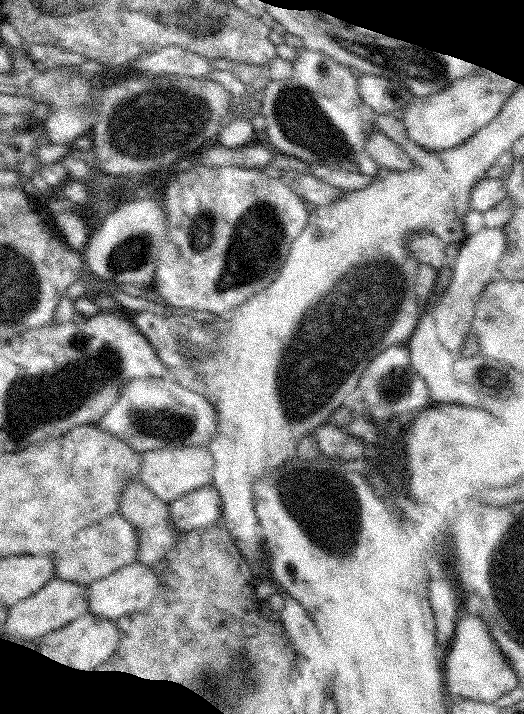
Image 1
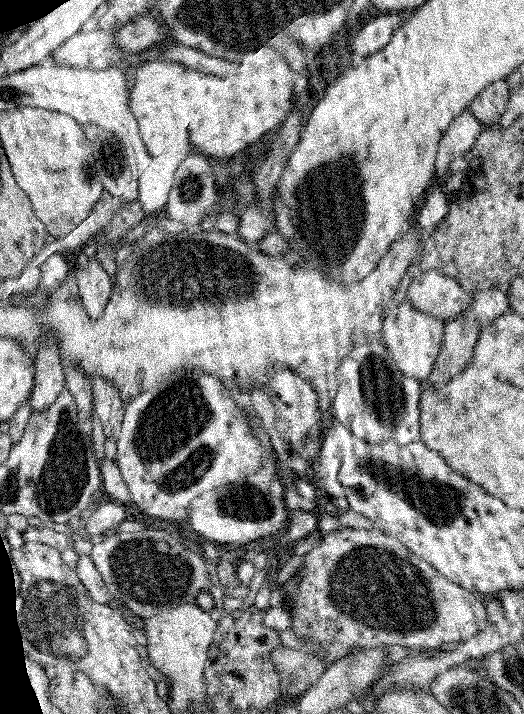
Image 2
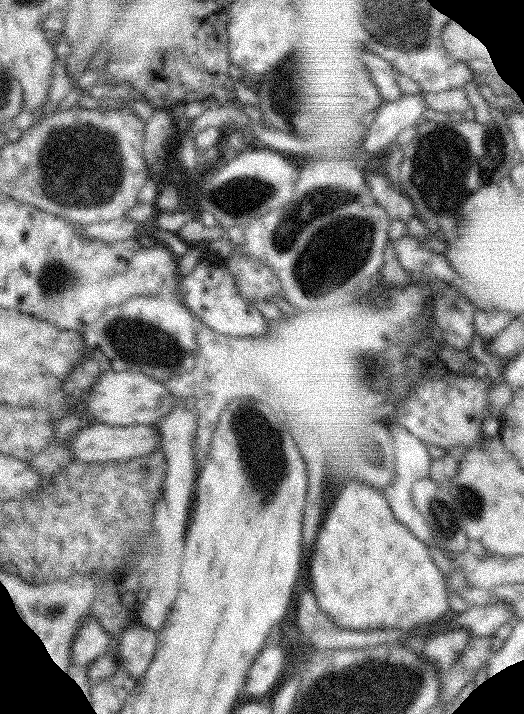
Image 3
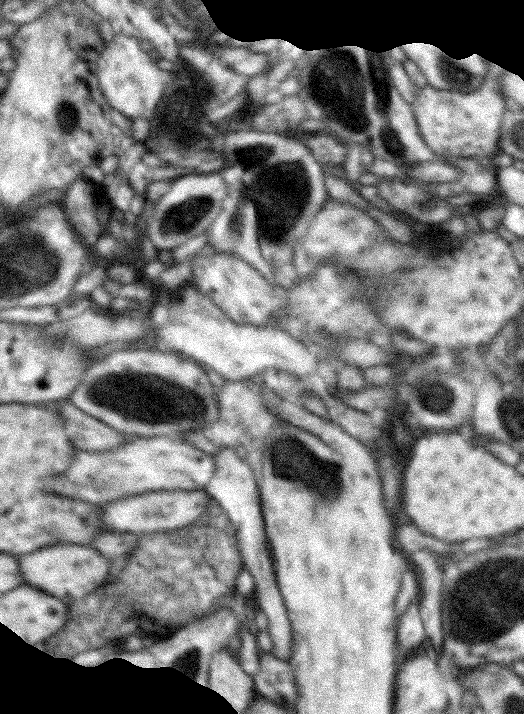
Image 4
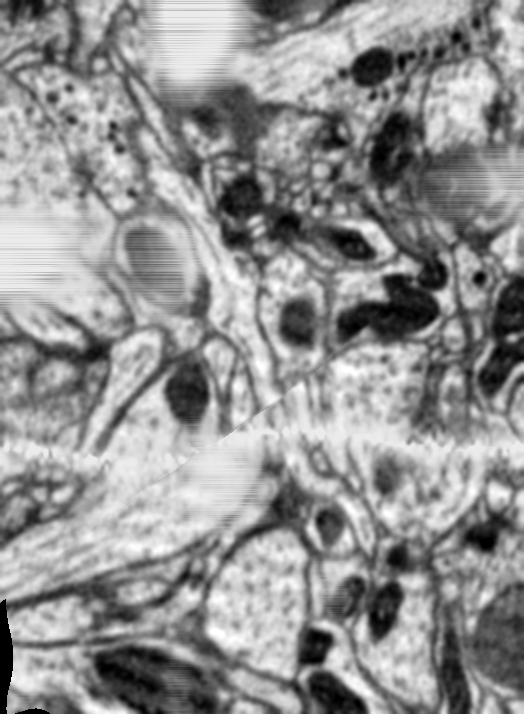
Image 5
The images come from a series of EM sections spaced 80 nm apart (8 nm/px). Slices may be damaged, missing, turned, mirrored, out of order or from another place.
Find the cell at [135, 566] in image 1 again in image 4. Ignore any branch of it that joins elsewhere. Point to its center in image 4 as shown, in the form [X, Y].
[65, 570]

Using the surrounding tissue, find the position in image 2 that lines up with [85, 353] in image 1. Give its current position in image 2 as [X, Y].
[367, 482]

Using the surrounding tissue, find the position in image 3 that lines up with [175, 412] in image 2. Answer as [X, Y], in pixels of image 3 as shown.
[321, 273]

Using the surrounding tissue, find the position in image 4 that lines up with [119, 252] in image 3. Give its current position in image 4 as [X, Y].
[87, 321]

